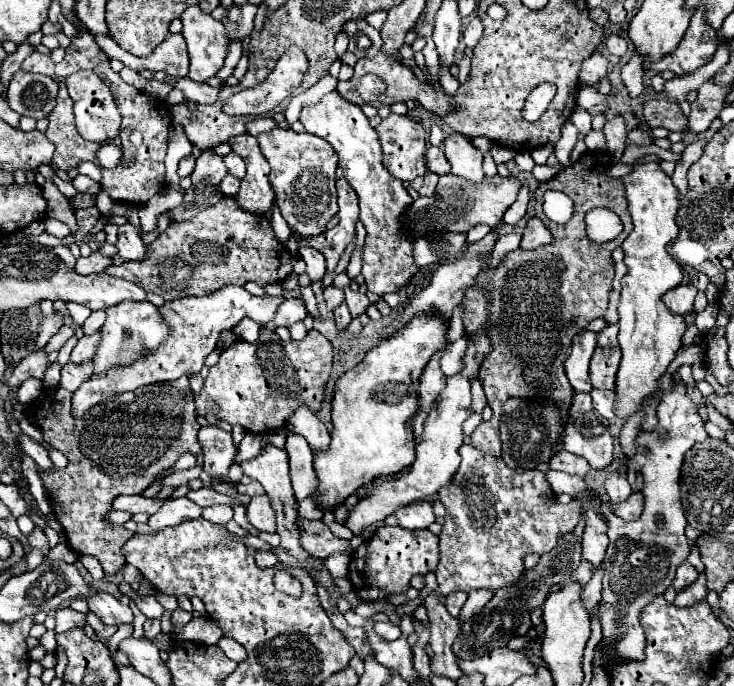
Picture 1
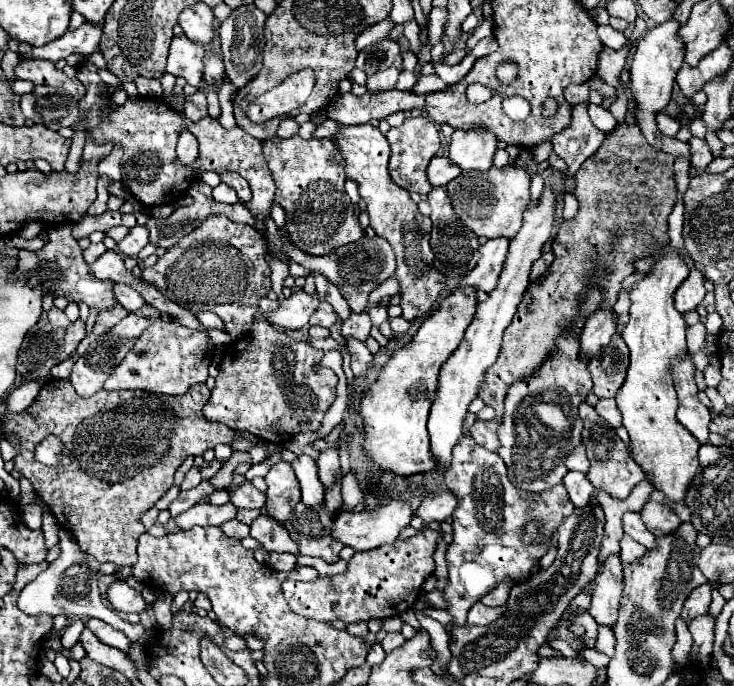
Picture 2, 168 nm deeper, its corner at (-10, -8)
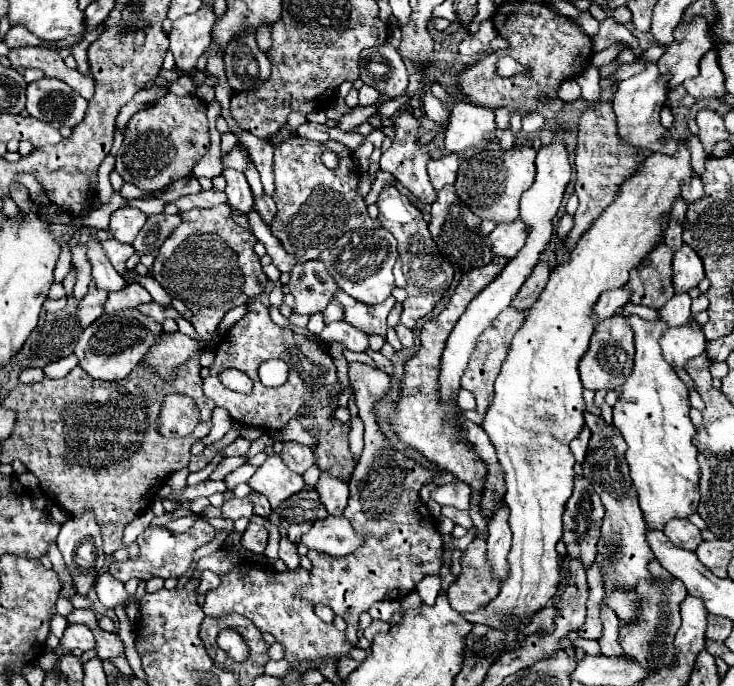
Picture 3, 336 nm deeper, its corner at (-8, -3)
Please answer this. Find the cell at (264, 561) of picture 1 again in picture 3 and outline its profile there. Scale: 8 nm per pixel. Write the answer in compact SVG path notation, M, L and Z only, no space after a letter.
M283 536L279 544L279 558L293 570L299 566L299 556L297 556L297 546L289 544L289 540Z

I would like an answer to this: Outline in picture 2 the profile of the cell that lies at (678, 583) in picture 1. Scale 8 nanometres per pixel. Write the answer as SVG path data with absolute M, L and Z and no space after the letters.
M701 585L701 587L693 589L691 595L687 597L687 601L683 605L681 619L687 623L687 621L691 621L691 617L699 617L699 615L707 613L709 605L711 605L711 587Z

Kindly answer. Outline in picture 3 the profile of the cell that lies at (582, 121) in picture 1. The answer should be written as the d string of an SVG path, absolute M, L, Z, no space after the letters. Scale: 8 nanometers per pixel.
M595 66L585 68L585 72L583 72L581 76L577 76L577 82L579 82L581 90L583 90L581 98L583 98L589 106L597 104L597 100L599 100L599 70L597 70Z

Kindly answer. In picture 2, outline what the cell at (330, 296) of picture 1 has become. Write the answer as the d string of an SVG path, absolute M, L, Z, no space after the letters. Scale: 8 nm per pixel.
M279 229L279 237L281 237L281 251L287 255L287 259L303 265L311 273L323 273L323 277L329 277L347 299L353 313L363 313L367 309L369 293L395 273L395 253L391 245L383 237L377 237L377 235L375 237L363 235L359 241L341 245L339 249L335 249L331 255L325 255L325 257L309 257L307 253L299 251L287 241L287 235L281 229Z

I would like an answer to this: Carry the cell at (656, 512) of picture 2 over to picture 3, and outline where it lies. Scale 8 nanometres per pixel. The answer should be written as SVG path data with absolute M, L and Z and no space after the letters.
M673 518L663 526L663 534L683 550L695 550L703 538L695 524L691 524L687 518Z

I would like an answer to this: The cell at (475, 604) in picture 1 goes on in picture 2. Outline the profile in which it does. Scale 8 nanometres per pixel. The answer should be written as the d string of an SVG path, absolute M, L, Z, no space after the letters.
M503 581L503 583L499 583L491 593L487 593L481 601L485 603L485 605L489 605L489 607L497 607L497 605L505 605L507 603L507 597L509 597L509 591L511 591L511 587L513 587L513 583L515 581Z

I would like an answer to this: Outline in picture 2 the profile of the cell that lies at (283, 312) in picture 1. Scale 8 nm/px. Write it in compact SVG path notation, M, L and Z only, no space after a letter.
M321 303L319 309L309 319L309 325L321 325L321 327L327 327L327 329L331 329L335 323L337 323L337 313L327 303Z

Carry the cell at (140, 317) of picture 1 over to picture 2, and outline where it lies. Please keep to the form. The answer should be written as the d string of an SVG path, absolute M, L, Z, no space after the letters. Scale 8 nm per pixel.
M115 283L113 293L115 293L115 299L117 299L129 313L131 313L131 311L137 311L139 307L145 305L143 297L141 297L135 289L131 289L131 287L127 287L127 285L119 285L119 283Z

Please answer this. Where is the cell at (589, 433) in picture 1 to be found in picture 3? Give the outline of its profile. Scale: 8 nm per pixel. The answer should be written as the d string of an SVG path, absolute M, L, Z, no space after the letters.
M585 412L585 424L591 430L591 440L583 462L583 476L591 482L593 490L601 496L601 502L605 506L601 540L597 542L597 562L603 566L603 584L607 590L603 602L607 602L621 620L629 620L629 604L633 604L633 594L619 594L617 600L613 600L611 594L617 586L633 588L633 584L637 584L639 578L651 578L645 566L655 556L651 548L645 544L647 524L637 502L637 492L629 478L629 466L625 464L623 454L627 450L627 444L621 432L617 432L615 426L605 424L599 416L591 412Z

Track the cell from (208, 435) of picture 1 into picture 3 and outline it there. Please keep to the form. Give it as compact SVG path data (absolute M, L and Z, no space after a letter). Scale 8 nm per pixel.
M249 492L247 498L251 500L253 512L255 512L257 516L269 516L269 514L271 514L271 506L269 506L269 502L267 502L265 496L261 496L261 494L257 494L257 492Z

